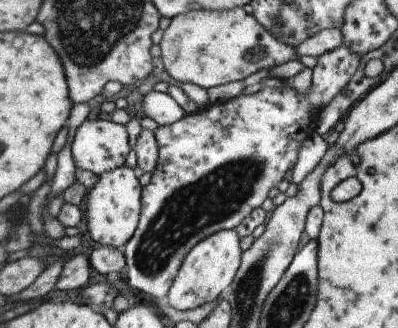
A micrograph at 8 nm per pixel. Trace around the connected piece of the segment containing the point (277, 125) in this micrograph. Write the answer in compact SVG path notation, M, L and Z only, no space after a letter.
M340 45L316 58L306 93L296 93L290 86L284 89L275 86L261 88L253 94L238 94L234 99L208 104L202 111L184 114L174 123L156 127L152 131L158 145L156 165L148 184L140 189L140 215L136 229L121 248L126 264L125 282L136 291L162 302L190 249L217 231L234 230L250 211L260 207L268 191L280 183L286 171L294 167L302 141L313 133L314 113L319 113L342 91L358 69L358 61L363 61L361 55L352 53L346 45Z

